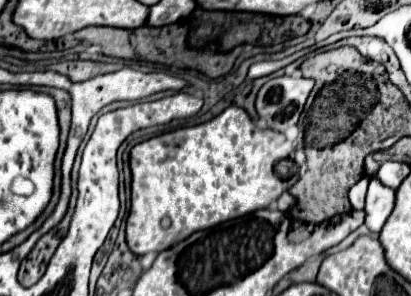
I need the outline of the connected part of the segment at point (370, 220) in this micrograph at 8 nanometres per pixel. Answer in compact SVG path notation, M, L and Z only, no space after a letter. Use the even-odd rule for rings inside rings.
M376 178L370 180L368 186L368 196L366 196L366 220L364 224L368 226L370 232L378 234L384 226L384 222L388 220L390 212L394 210L394 190L388 186L382 186Z

